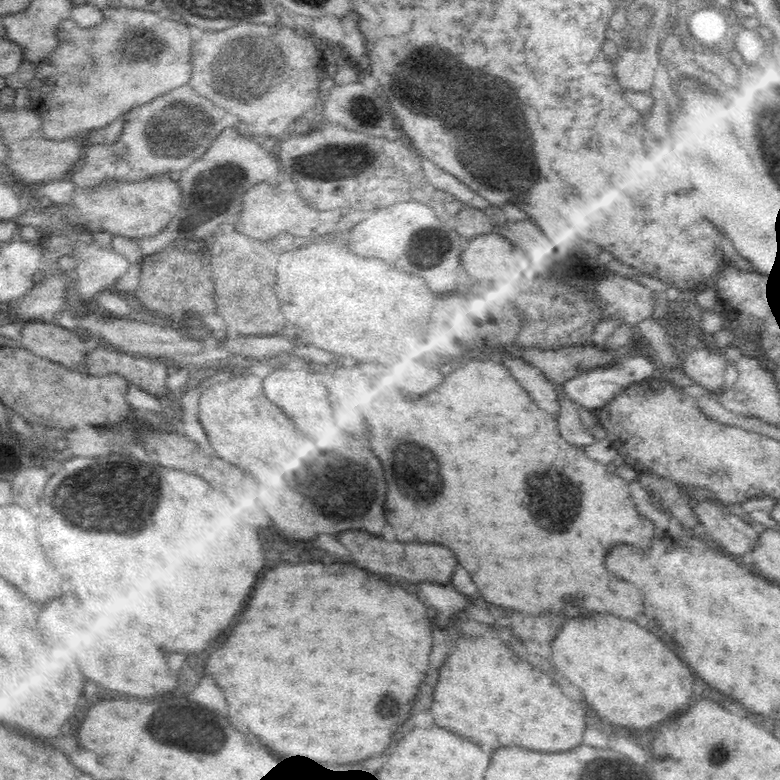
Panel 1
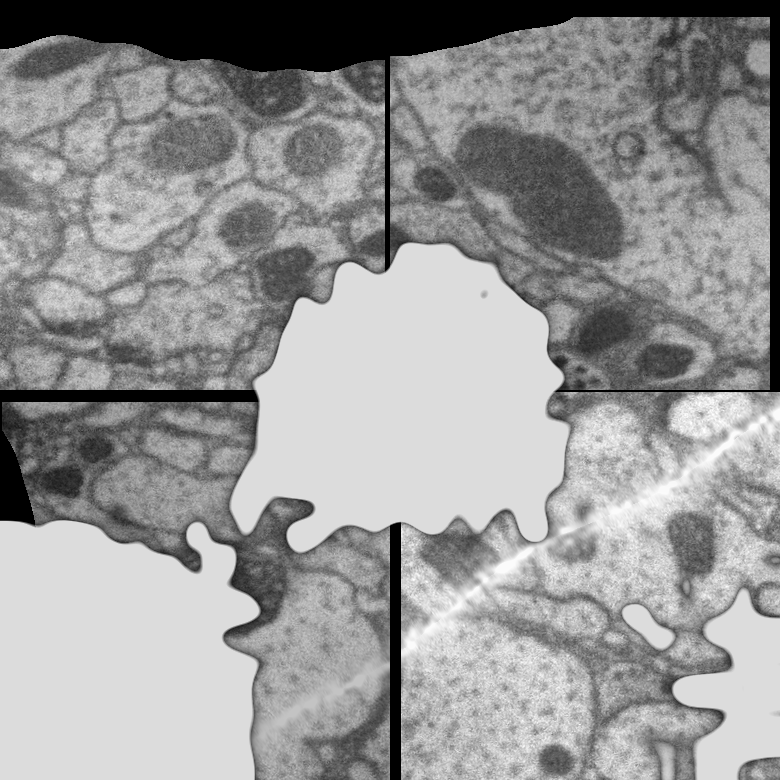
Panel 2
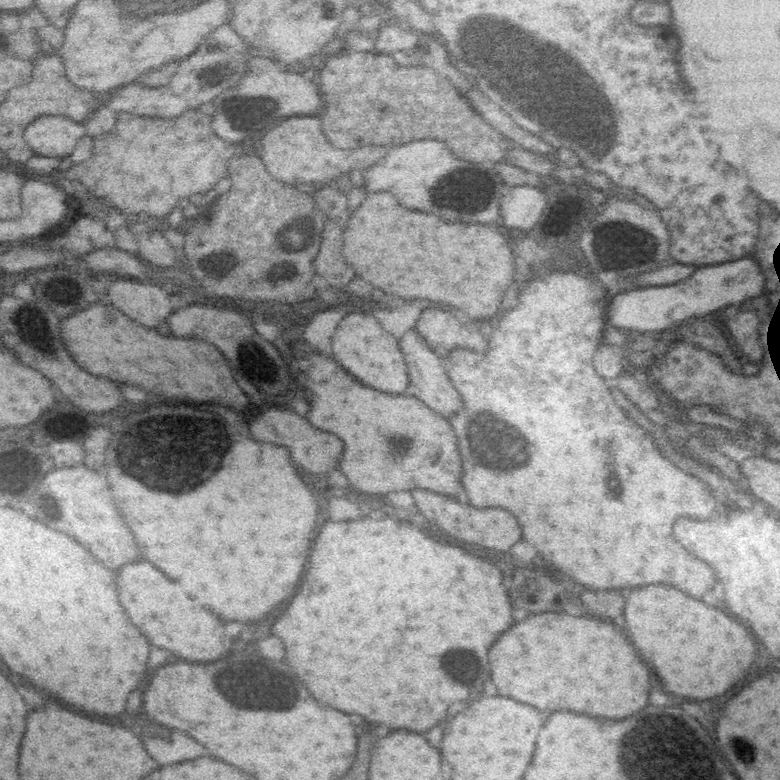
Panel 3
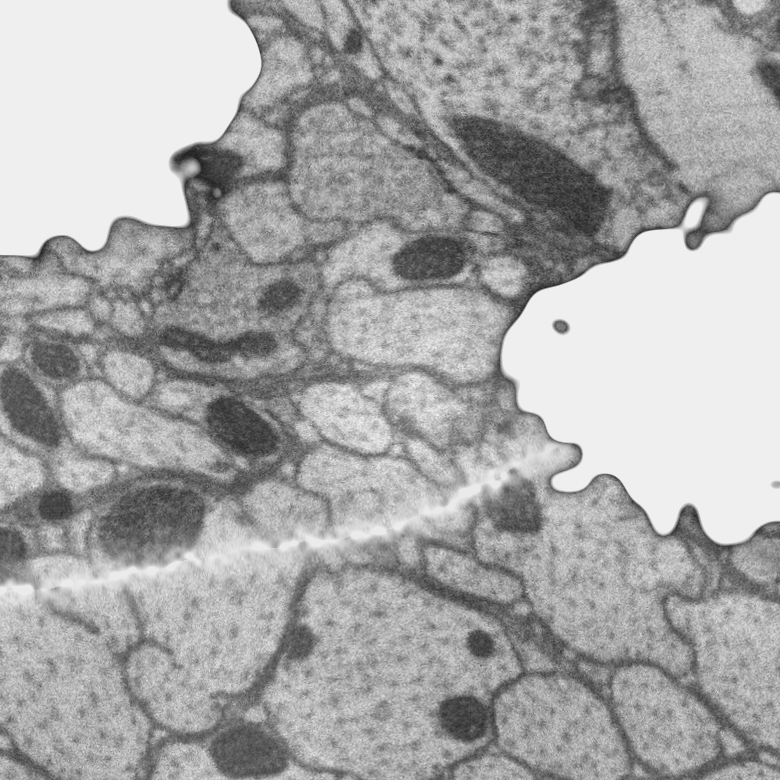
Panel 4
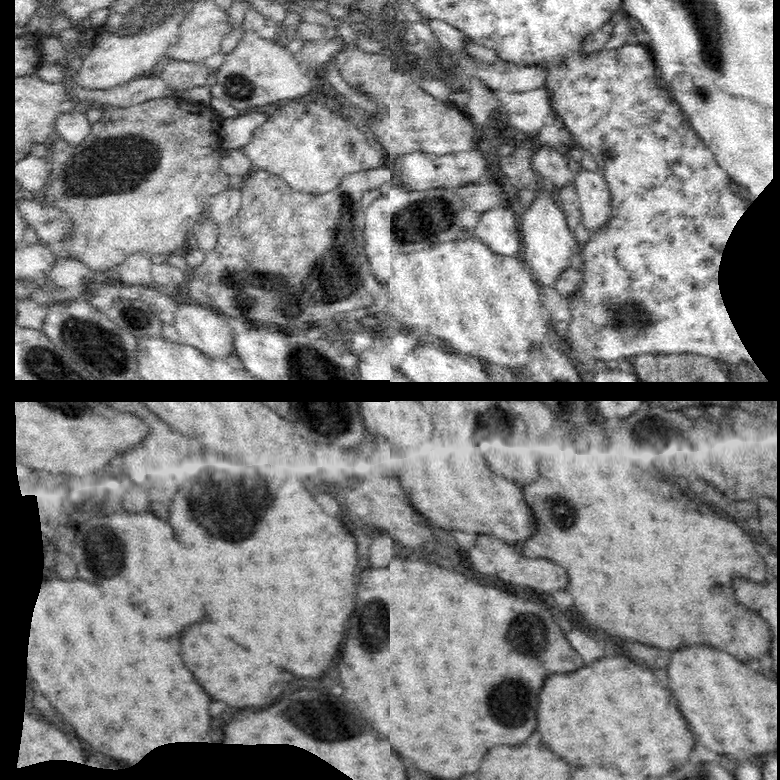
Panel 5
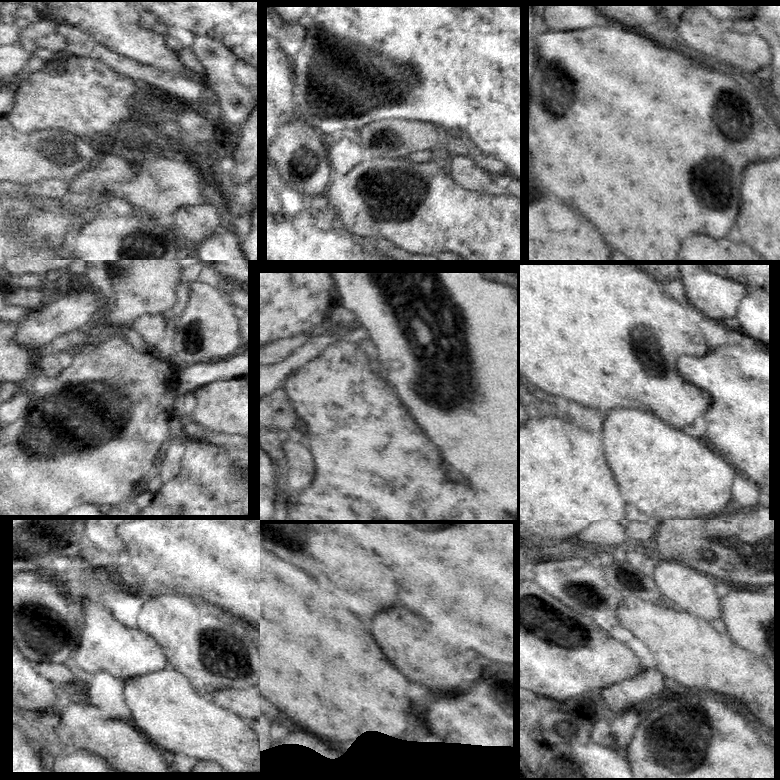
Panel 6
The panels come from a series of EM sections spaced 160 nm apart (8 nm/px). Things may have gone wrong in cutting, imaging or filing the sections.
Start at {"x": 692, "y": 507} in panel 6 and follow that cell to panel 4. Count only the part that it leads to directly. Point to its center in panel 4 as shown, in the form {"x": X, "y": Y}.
{"x": 671, "y": 731}

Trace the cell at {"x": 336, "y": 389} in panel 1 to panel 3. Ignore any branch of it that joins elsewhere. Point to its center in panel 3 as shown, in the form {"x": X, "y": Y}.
{"x": 427, "y": 372}

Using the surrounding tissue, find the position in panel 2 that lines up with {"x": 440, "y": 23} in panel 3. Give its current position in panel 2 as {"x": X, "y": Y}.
{"x": 446, "y": 156}

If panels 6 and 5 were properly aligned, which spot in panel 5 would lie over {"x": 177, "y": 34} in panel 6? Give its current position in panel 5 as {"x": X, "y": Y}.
{"x": 433, "y": 24}

